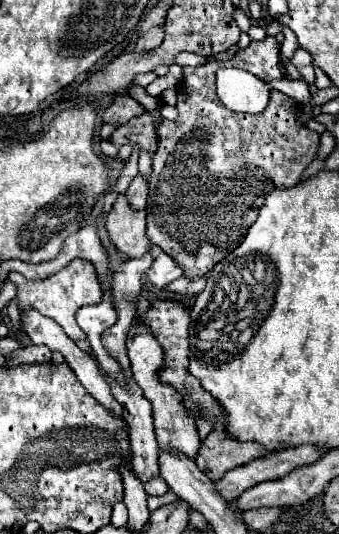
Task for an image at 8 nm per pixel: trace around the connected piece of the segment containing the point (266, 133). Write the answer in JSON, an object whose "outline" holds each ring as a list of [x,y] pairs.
{"outline":[[[275,37],[251,41],[245,49],[239,49],[229,61],[207,61],[199,67],[183,67],[185,79],[177,93],[179,117],[175,121],[161,119],[161,123],[157,125],[159,145],[153,155],[153,175],[149,179],[147,237],[153,245],[161,247],[167,255],[171,255],[183,267],[185,277],[189,279],[207,275],[211,267],[215,267],[215,263],[219,263],[235,247],[239,247],[239,243],[247,235],[247,229],[255,223],[257,213],[265,203],[265,195],[277,187],[297,185],[301,173],[317,157],[321,139],[317,131],[297,121],[297,101],[277,89],[271,89],[267,109],[257,115],[229,111],[215,93],[215,71],[219,67],[239,67],[257,75],[263,81],[283,79],[279,43]]]}

